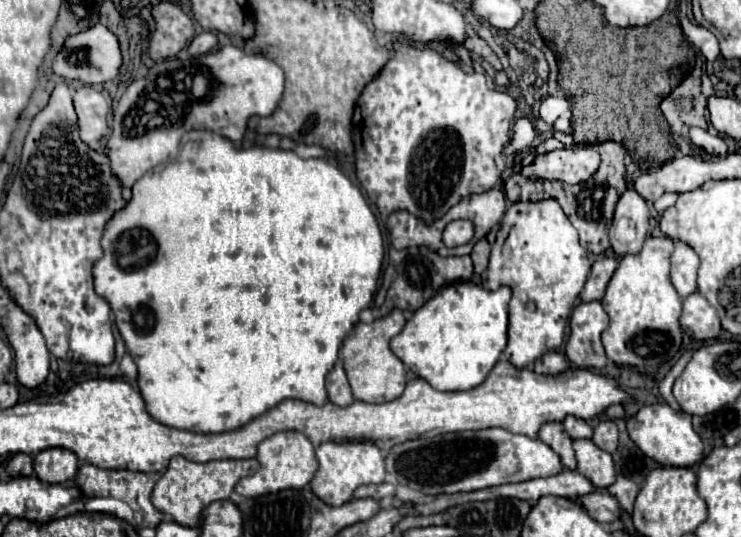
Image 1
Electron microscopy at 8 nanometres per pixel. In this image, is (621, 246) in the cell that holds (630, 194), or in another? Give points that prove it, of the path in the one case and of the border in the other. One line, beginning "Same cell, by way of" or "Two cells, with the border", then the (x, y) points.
Same cell, by way of (617, 220)

